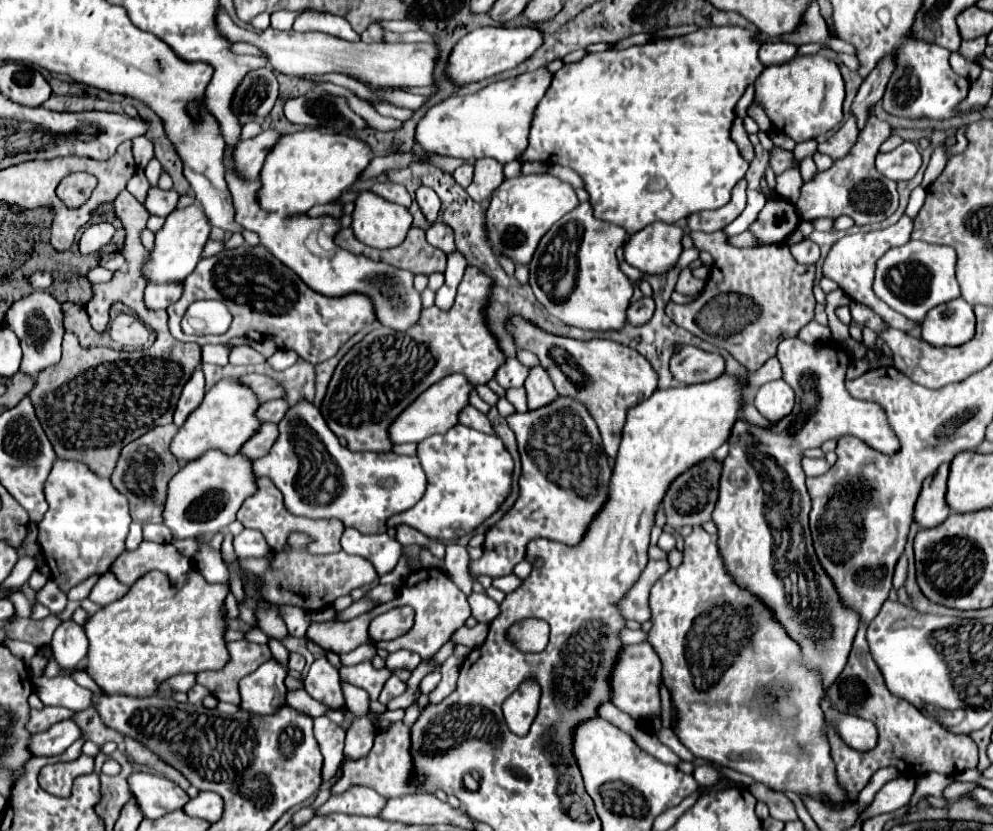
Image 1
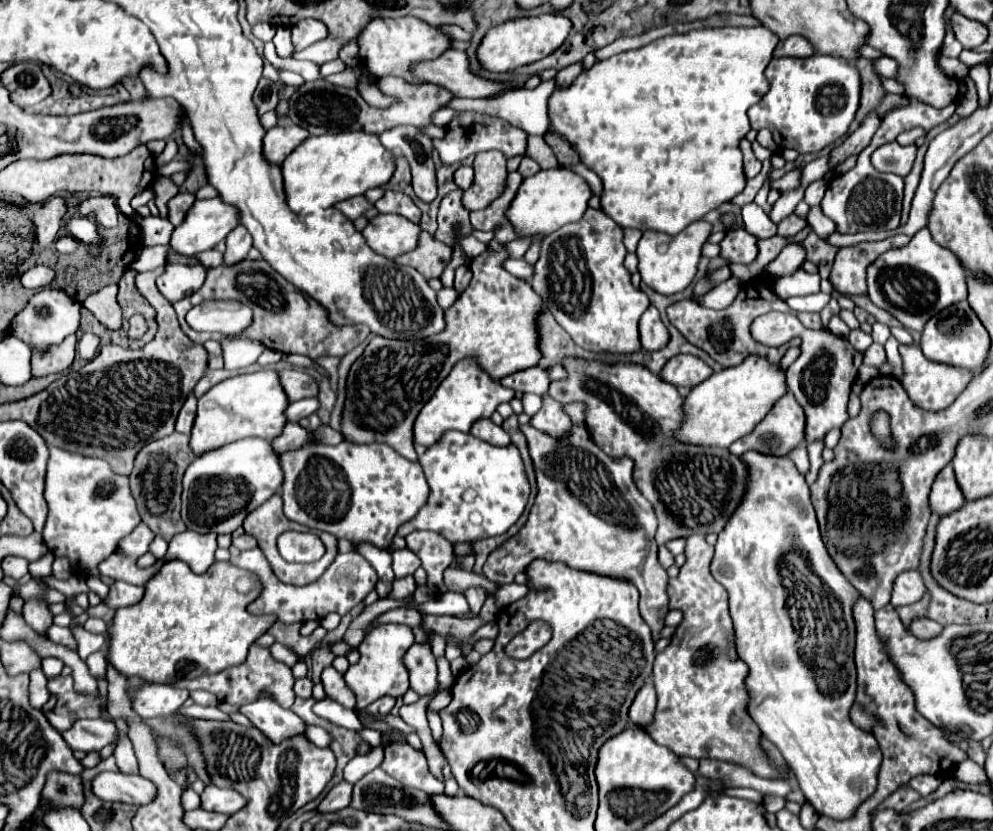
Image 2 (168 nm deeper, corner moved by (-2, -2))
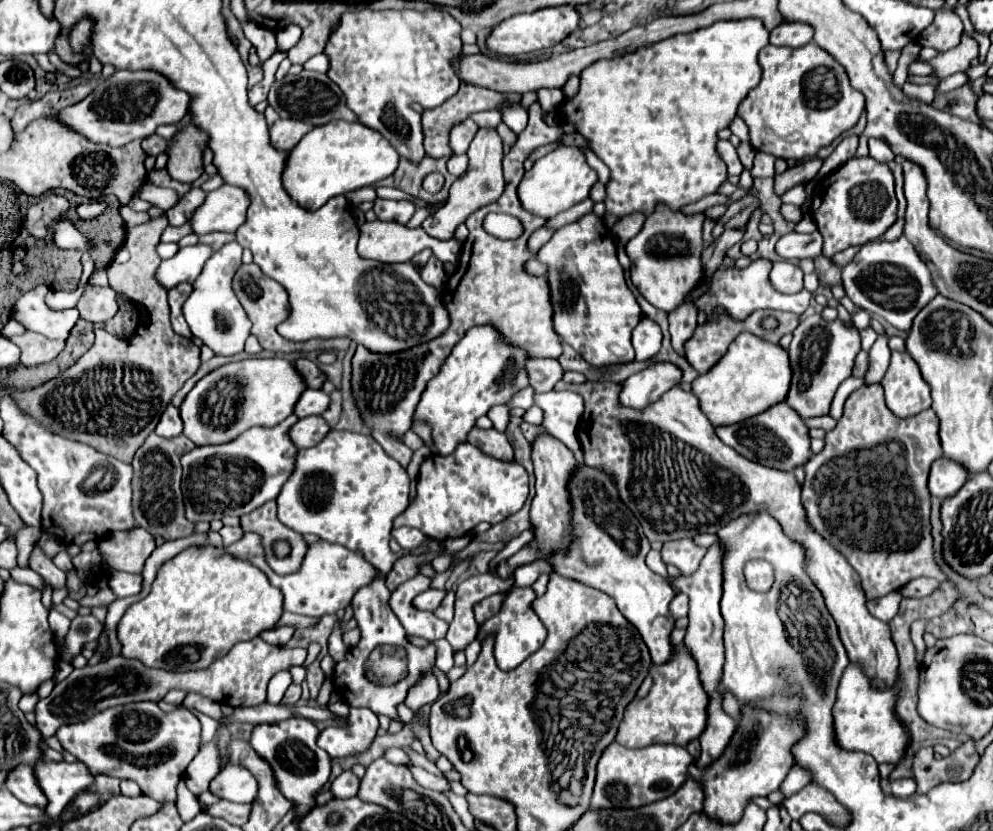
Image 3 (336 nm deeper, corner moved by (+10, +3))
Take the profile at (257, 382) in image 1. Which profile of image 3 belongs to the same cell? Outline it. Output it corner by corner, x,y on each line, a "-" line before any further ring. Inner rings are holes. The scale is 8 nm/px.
299,358
293,364
295,364
295,370
303,376
303,382
307,384
307,388
321,388
321,384
325,382
325,374
317,368
315,362

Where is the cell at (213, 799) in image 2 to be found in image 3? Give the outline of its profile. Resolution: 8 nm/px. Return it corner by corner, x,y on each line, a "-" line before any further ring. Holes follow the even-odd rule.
227,764
209,784
209,792
229,802
253,802
257,794
257,780
241,766

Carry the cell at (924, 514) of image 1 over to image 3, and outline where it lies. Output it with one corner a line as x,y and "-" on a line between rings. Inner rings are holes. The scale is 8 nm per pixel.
939,458
931,466
929,474
929,492
937,498
949,498
957,494
957,490
965,484
969,478
967,470
947,458

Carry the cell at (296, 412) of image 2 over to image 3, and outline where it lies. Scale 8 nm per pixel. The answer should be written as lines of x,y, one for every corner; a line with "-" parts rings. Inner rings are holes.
305,390
303,396
299,398
299,402
295,404
295,416
297,418
305,418
305,416
313,416
313,414
323,414
329,406
329,396
321,390

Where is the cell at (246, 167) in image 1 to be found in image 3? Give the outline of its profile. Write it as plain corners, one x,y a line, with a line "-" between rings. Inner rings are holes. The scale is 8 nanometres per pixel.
277,120
271,128
271,144
277,150
291,150
313,126
299,120

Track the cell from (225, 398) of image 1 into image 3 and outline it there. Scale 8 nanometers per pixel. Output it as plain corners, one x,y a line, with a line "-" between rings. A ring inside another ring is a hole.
251,358
243,362
225,364
203,380
187,394
181,404
181,418
185,422
183,434
197,446
225,444
237,438
241,432
253,426
273,428
293,414
293,406
299,400
305,384
291,362
281,358

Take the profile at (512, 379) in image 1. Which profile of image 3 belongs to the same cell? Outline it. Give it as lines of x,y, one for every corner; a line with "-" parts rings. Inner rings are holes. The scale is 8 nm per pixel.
537,358
537,360
527,362
527,376
535,392
549,392
561,380
563,368
559,366
557,360

